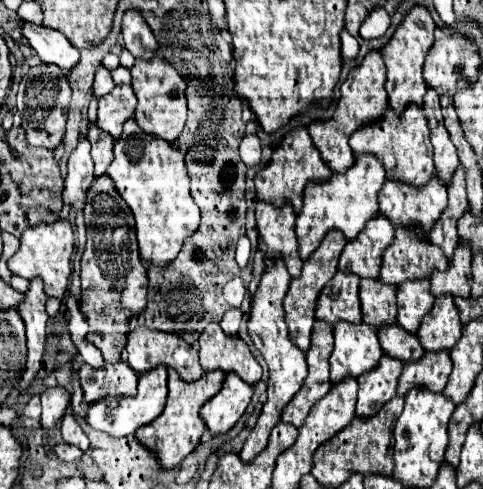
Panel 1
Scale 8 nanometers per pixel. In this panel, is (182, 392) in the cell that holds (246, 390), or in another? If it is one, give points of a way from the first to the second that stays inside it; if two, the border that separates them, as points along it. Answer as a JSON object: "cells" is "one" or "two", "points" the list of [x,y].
{"cells":"two","points":[[206,426],[203,418],[201,418],[200,409],[203,407],[203,404],[207,403],[207,400],[210,400],[221,390],[226,374]]}

